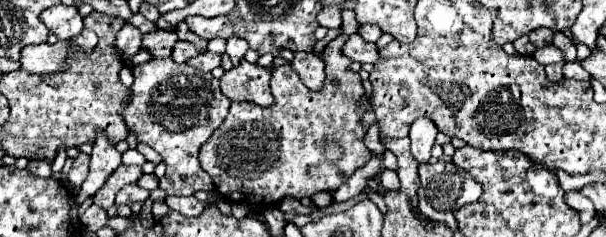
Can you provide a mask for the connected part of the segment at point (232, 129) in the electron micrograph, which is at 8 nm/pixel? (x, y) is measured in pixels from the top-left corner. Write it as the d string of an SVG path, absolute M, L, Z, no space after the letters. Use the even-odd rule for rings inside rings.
M342 30L334 40L328 42L322 52L326 56L326 80L322 90L306 90L304 82L298 78L298 74L294 74L294 68L290 64L282 64L272 70L274 106L262 108L254 106L252 102L232 102L226 120L200 150L202 168L210 174L216 190L226 200L268 208L284 196L304 198L316 192L336 192L354 170L362 168L372 158L372 152L364 146L366 128L360 124L360 116L356 112L356 100L364 94L364 88L360 84L362 80L360 74L350 70L350 58L342 54L346 38L348 34ZM326 142L338 142L338 146L342 146L342 158L338 158L338 162L330 162L326 158Z

